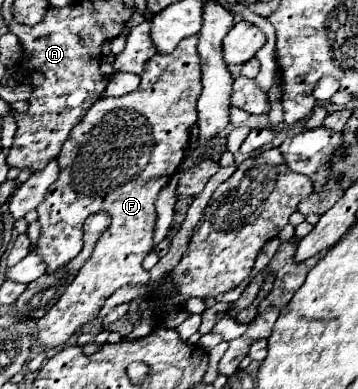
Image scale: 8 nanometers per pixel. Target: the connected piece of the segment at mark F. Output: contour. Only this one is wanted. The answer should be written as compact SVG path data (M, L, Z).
M190 36L172 54L152 56L146 62L140 86L132 94L98 100L64 142L58 154L60 174L46 190L46 198L38 208L42 234L36 252L44 258L46 272L64 270L80 254L84 244L82 226L90 214L106 212L112 222L58 302L36 322L36 342L40 348L66 344L78 328L100 314L104 302L118 288L142 288L150 282L142 260L154 246L156 198L182 162L190 142L190 128L196 122L196 102L202 90L196 42L198 36Z

